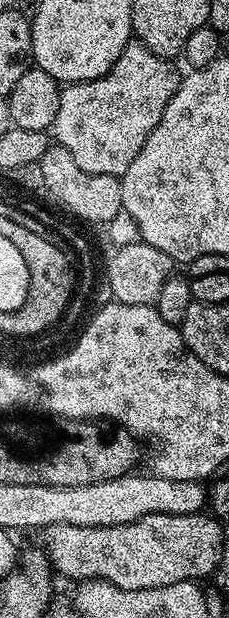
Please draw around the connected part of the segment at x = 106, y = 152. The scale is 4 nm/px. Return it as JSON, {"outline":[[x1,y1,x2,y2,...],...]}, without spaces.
{"outline":[[129,41,114,65,102,77,61,86,58,117,50,131,55,142,68,150,70,157,86,173,122,176,134,157,146,145,146,137,162,121,170,97,178,89,181,76,163,55,155,55,139,41]]}

